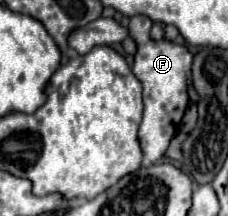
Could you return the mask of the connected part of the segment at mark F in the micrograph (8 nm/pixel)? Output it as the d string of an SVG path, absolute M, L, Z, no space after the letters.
M133 16L129 22L129 32L131 38L137 42L139 50L135 54L135 64L133 64L133 74L141 80L143 84L143 120L139 128L139 138L141 138L141 148L143 148L143 166L151 166L159 162L169 146L169 140L173 138L177 126L181 124L183 112L187 110L187 86L191 84L191 62L193 56L185 46L179 46L175 42L153 42L149 38L151 30L151 20L147 16Z

